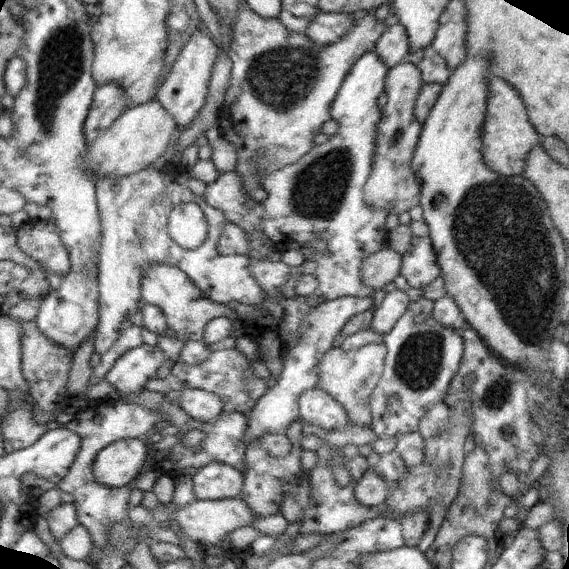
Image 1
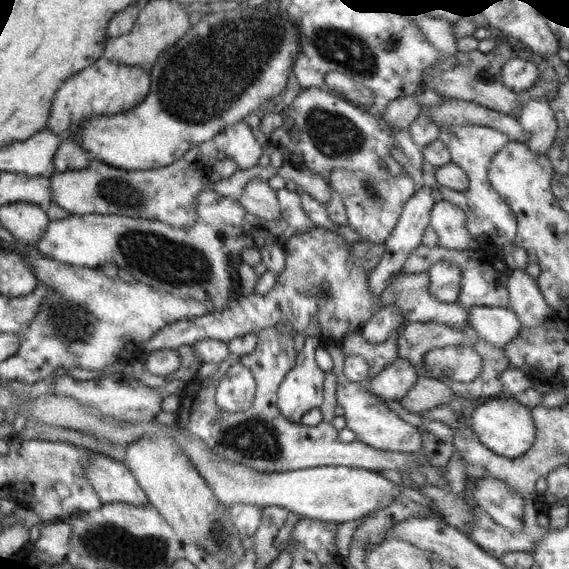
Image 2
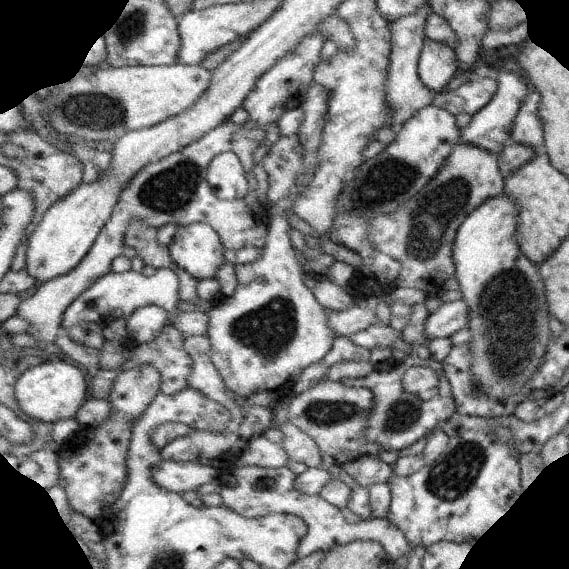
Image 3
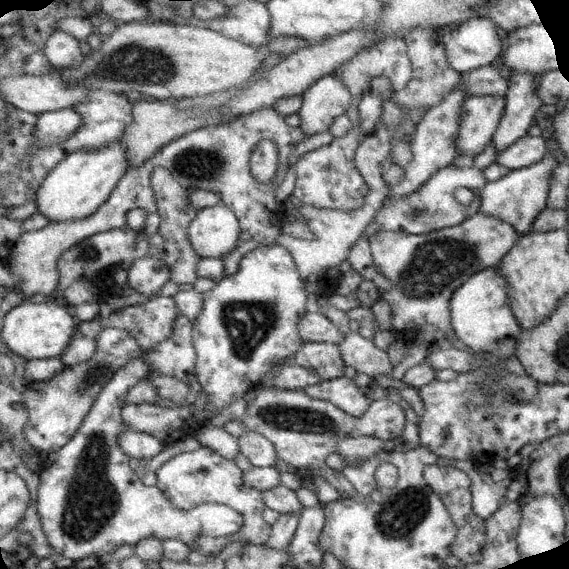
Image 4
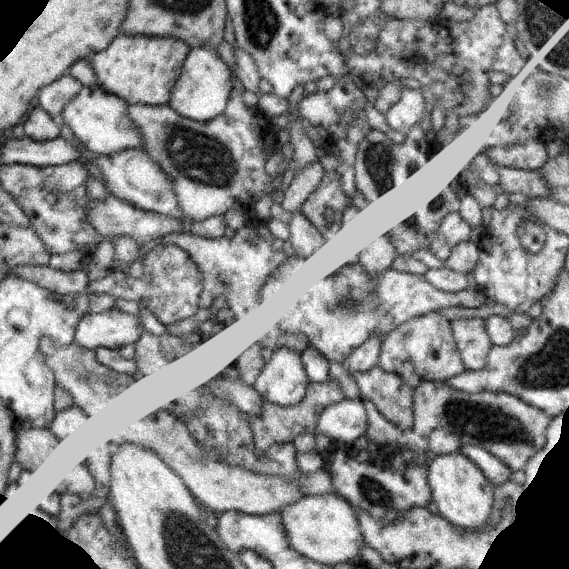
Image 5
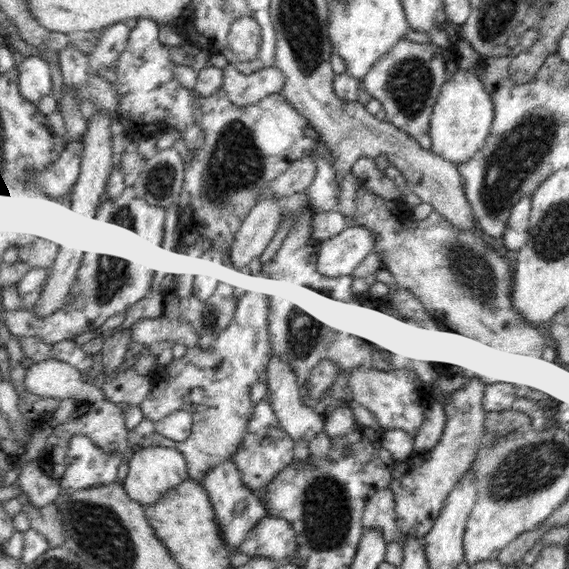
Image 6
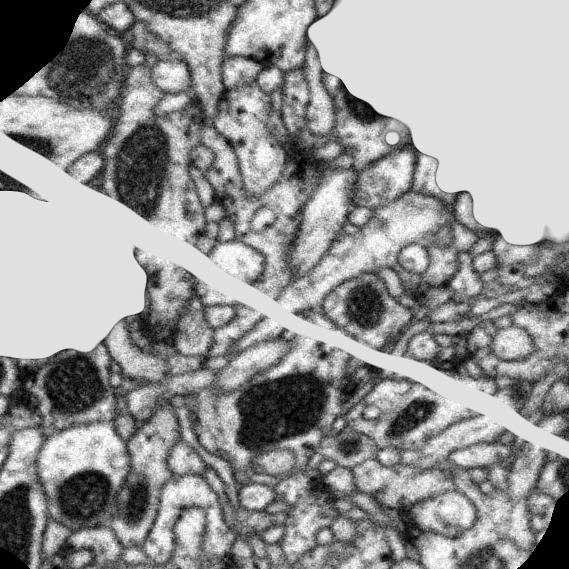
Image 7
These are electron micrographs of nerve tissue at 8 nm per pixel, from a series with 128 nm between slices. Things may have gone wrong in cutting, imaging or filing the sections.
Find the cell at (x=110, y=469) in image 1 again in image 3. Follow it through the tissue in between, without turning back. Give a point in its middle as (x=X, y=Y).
(x=55, y=389)

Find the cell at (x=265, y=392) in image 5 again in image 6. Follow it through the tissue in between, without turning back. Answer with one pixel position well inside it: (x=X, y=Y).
(x=339, y=256)

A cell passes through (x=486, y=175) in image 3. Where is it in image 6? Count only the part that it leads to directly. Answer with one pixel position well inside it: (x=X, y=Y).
(x=228, y=371)

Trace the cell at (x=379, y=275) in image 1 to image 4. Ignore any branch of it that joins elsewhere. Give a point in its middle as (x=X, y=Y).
(x=315, y=327)

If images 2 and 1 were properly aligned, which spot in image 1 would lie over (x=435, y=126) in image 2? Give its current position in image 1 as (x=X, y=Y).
(x=430, y=465)

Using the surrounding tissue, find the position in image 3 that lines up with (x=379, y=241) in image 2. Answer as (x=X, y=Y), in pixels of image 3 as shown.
(x=283, y=391)

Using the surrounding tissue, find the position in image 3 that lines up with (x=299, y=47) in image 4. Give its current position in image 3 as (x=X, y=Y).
(x=222, y=58)

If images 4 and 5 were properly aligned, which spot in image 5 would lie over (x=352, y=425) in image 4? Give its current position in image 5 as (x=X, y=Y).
(x=365, y=147)

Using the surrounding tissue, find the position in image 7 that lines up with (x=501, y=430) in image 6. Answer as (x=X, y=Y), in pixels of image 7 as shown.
(x=175, y=37)

